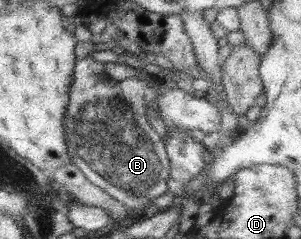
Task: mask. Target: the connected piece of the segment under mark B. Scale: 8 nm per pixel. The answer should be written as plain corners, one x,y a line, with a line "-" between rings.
93,56
76,60
73,82
69,91
70,102
63,119
68,153
72,163
78,167
86,179
103,189
116,201
123,203
128,211
148,209
152,207
154,199
168,192
167,183
170,179
170,162
165,144
147,119
149,106
155,104
159,98
159,91
134,76
129,77
126,82
109,79
109,83
106,83
103,81
108,76
105,72
105,64
100,63

